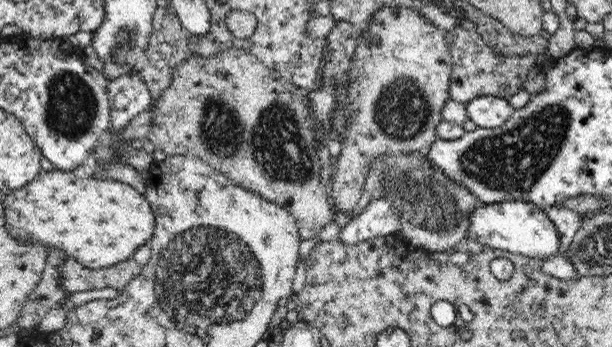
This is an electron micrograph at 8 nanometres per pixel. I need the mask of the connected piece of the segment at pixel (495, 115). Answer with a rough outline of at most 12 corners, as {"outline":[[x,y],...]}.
{"outline":[[475,97],[466,106],[477,128],[501,127],[516,110],[508,99]]}

